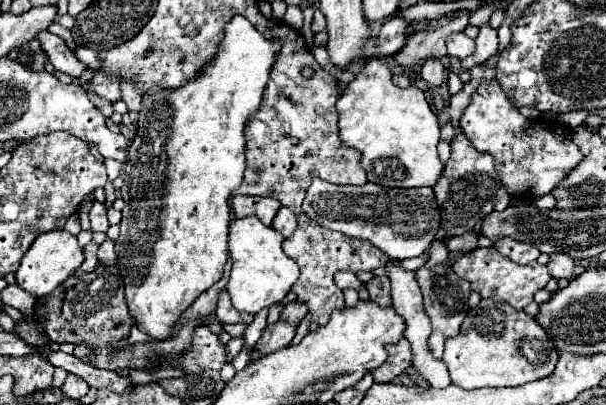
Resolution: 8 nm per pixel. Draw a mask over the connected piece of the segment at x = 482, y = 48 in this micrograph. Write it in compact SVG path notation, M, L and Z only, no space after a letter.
M488 23L480 25L480 33L476 37L476 51L472 55L472 61L470 59L462 59L460 61L460 67L462 69L472 69L472 65L480 65L484 63L486 59L490 59L498 49L498 35L496 35L496 29L492 29Z

